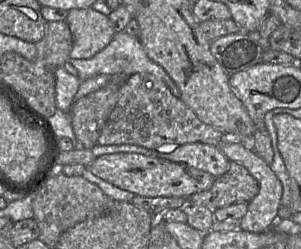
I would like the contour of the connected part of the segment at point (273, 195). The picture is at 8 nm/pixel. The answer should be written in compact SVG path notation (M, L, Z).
M223 135L218 148L230 160L244 166L256 179L259 185L258 194L248 203L246 214L240 220L240 229L247 232L261 233L274 226L278 219L278 210L283 193L282 184L271 167L259 157L251 148L239 140L231 140Z

